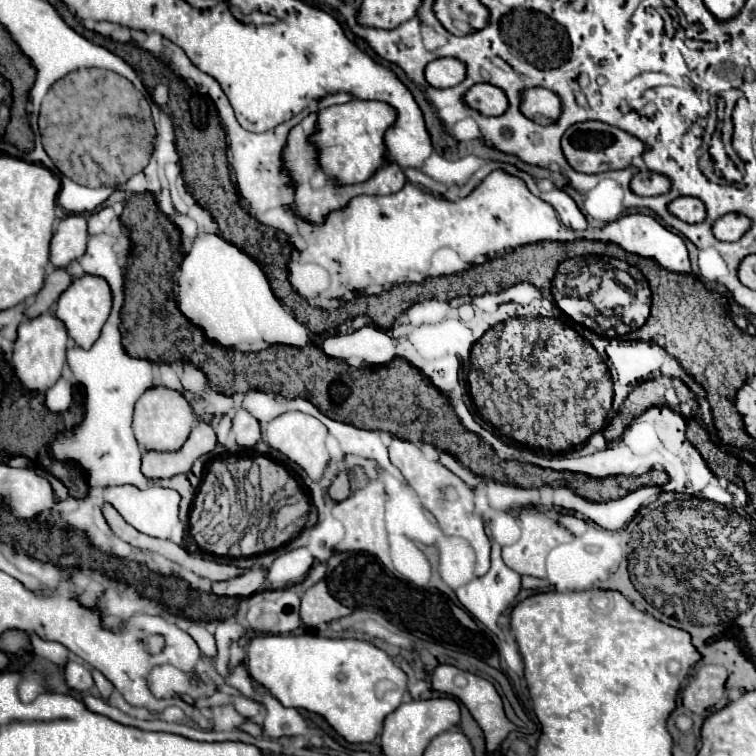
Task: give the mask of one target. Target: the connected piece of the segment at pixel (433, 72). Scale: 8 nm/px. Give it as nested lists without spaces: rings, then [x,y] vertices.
[[[439,57],[427,65],[425,79],[437,89],[459,85],[465,79],[465,63],[453,57]]]

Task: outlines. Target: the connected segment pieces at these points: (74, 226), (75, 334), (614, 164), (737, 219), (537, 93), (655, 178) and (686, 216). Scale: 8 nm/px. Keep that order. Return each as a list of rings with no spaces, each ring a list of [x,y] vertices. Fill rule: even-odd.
[[[83,215],[63,217],[51,239],[51,263],[65,269],[69,263],[83,257],[87,237],[87,219]]]
[[[83,275],[75,279],[65,293],[61,293],[59,303],[57,303],[57,317],[65,323],[69,337],[75,339],[75,343],[83,349],[93,347],[97,337],[101,335],[101,325],[105,325],[113,305],[113,291],[109,289],[109,283],[103,277],[97,275]]]
[[[585,121],[569,127],[561,139],[563,153],[567,161],[571,163],[573,169],[581,173],[601,173],[601,171],[611,171],[611,169],[625,169],[631,165],[631,159],[641,157],[645,153],[645,143],[631,133],[611,127],[601,121]]]
[[[727,213],[713,223],[713,235],[719,241],[739,241],[751,227],[751,219],[741,213]]]
[[[533,87],[523,91],[521,111],[539,125],[551,125],[561,117],[561,99],[549,89]]]
[[[639,171],[631,179],[631,189],[637,195],[661,195],[669,191],[669,179],[661,173],[653,171]]]
[[[677,197],[669,203],[669,211],[685,223],[701,223],[705,221],[705,205],[695,197]]]

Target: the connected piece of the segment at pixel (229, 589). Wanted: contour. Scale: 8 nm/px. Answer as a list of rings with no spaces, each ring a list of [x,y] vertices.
[[[249,569],[245,575],[221,581],[213,585],[213,593],[217,595],[237,595],[237,597],[249,597],[255,591],[259,591],[259,585],[263,583],[267,571],[265,569]]]

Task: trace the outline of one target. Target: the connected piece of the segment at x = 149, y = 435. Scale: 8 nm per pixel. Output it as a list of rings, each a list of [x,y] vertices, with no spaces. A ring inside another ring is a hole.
[[[153,387],[153,389],[147,389],[135,405],[133,431],[143,449],[177,451],[189,437],[195,421],[197,421],[197,417],[191,409],[189,401],[179,391],[169,389],[169,387]]]

